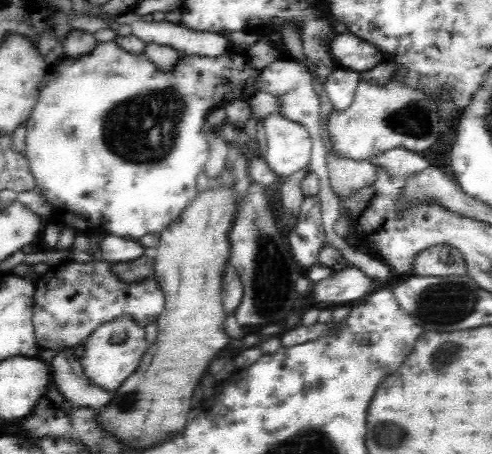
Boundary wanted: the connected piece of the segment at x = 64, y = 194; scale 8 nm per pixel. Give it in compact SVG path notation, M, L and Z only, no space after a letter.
M97 41L91 52L77 59L67 57L49 68L40 84L37 102L26 121L24 156L29 161L36 185L51 202L65 226L76 229L78 233L111 234L136 241L142 236L165 230L196 197L197 176L203 172L210 153L207 133L203 131L208 114L216 108L225 108L233 101L247 101L255 92L263 91L278 100L277 113L281 117L301 123L311 135L312 153L307 167L318 176L320 184L318 197L326 233L325 248L340 249L347 262L359 267L371 278L388 279L390 267L386 263L359 254L333 229L340 213L340 201L330 183L324 141L326 127L320 115L320 102L312 87L309 68L289 60L275 62L263 71L257 71L249 64L233 66L233 62L227 58L229 54L219 55L184 55L171 71L160 71L144 53L131 54L121 49L115 41Z

